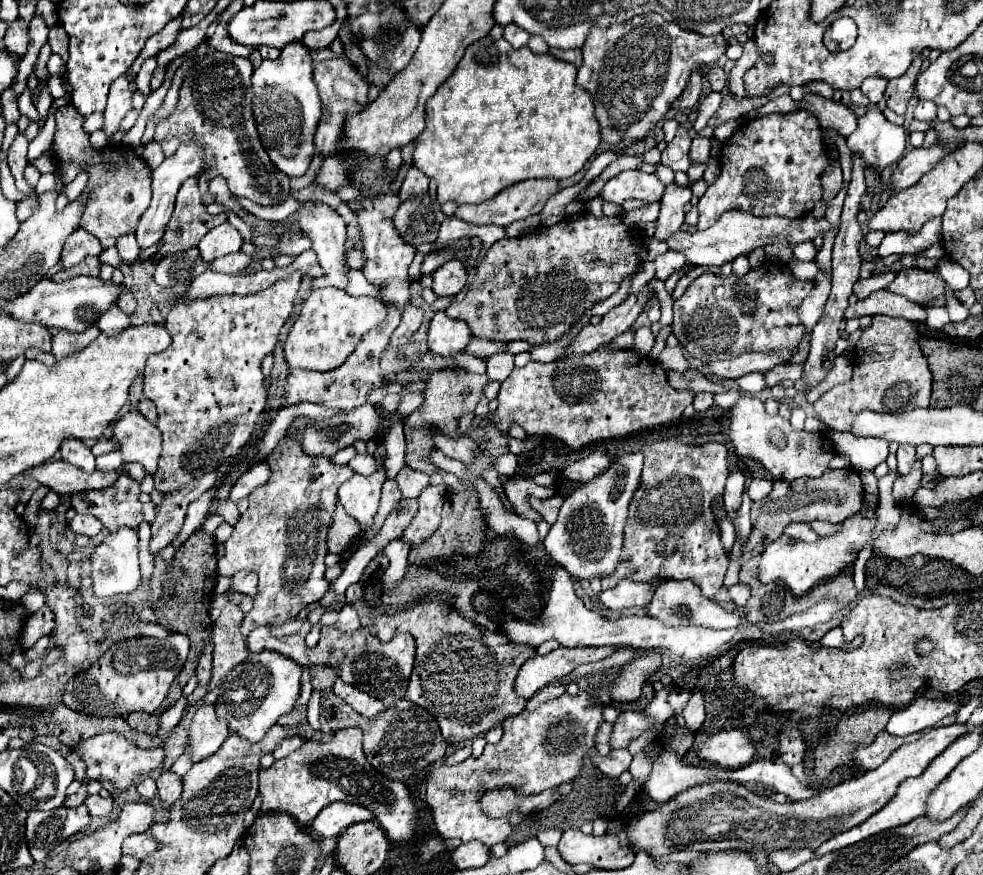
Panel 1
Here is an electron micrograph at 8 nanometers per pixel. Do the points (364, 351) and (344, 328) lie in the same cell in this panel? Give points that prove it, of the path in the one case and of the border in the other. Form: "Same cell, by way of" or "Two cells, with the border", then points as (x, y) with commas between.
Two cells, with the border (329, 371), (342, 365), (347, 356), (350, 356), (351, 350), (354, 350), (358, 341), (361, 340), (361, 336), (380, 325), (386, 316)

